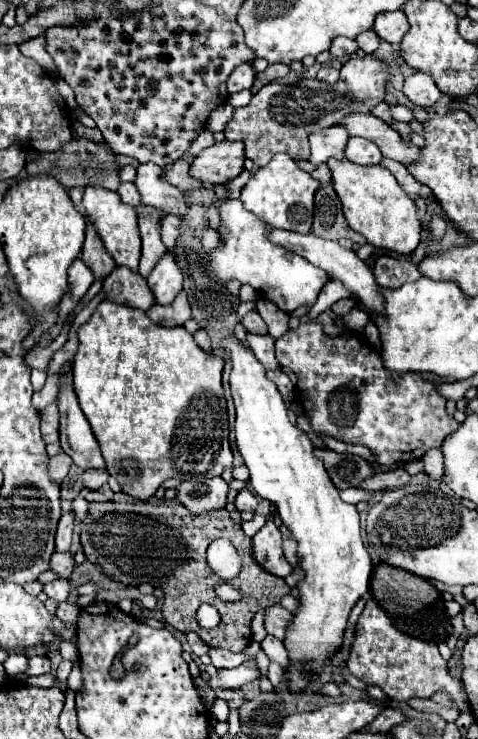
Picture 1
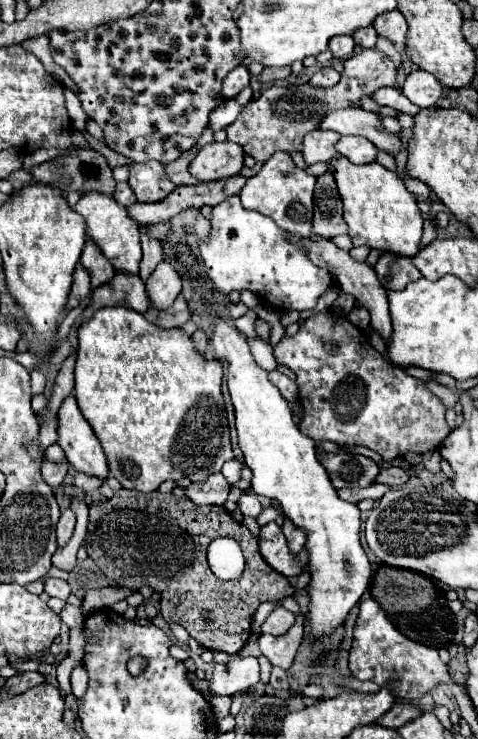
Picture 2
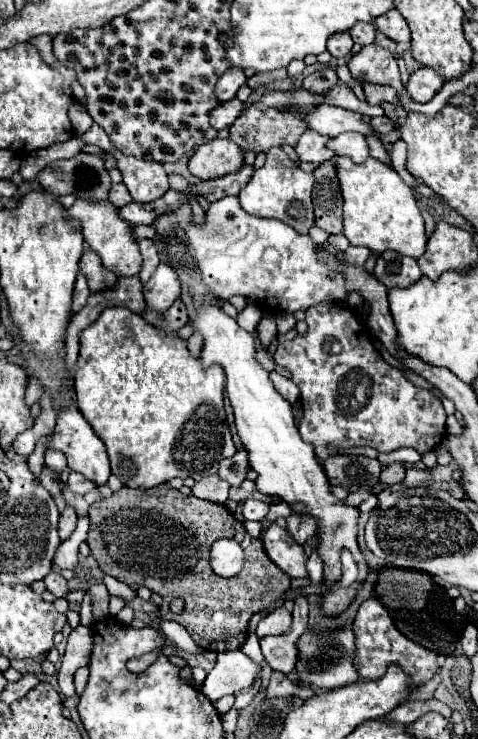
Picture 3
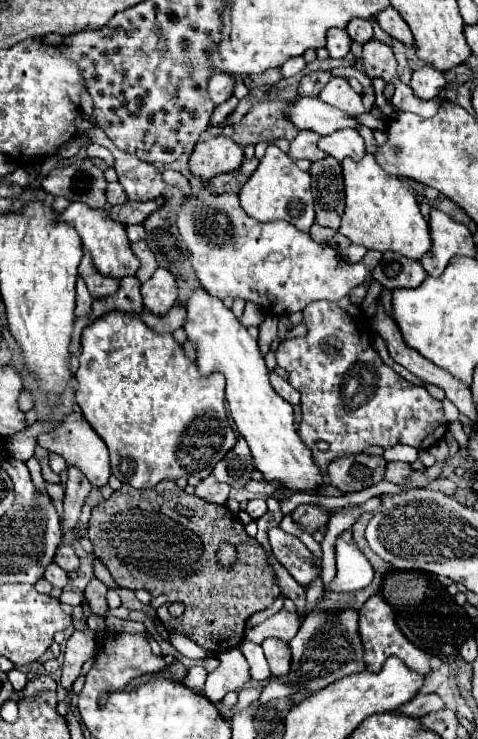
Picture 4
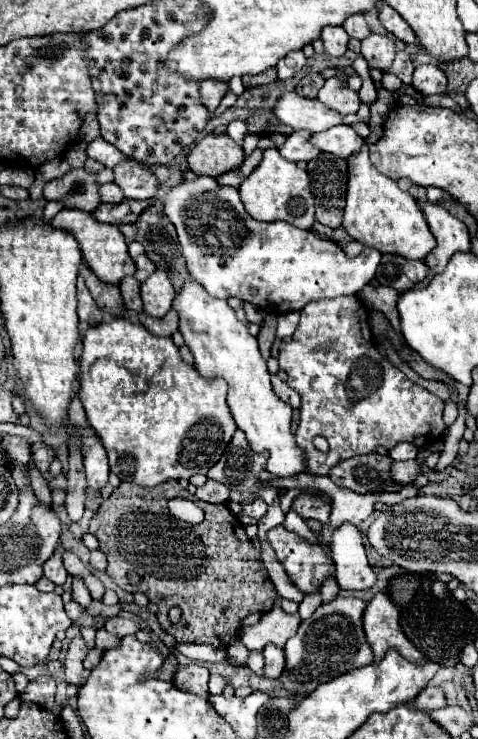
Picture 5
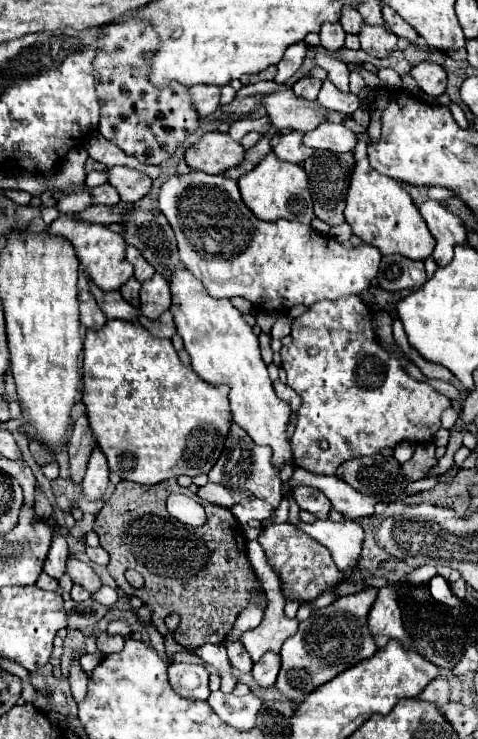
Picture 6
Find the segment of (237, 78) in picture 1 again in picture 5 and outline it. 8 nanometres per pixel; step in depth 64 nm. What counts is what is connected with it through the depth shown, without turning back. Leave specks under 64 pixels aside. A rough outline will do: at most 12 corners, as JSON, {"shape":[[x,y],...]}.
{"shape":[[204,80],[200,94],[214,112],[228,92],[228,82]]}

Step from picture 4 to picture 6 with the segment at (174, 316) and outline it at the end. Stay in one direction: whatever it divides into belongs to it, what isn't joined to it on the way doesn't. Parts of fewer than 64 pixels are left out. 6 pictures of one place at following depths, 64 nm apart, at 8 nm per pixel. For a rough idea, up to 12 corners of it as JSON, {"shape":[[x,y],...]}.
{"shape":[[164,312],[158,320],[140,316],[140,324],[152,336],[172,338],[174,318]]}

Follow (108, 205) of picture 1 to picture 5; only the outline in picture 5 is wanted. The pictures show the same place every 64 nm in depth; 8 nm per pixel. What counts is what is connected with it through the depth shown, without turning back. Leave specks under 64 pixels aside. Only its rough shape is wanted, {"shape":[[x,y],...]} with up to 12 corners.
{"shape":[[64,208],[50,220],[76,236],[100,280],[134,274],[126,238],[116,224]]}

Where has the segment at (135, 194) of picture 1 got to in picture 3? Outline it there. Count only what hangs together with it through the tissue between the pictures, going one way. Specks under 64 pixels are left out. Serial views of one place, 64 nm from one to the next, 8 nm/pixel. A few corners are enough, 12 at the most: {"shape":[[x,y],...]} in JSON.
{"shape":[[124,184],[110,190],[110,202],[122,208],[132,202]]}

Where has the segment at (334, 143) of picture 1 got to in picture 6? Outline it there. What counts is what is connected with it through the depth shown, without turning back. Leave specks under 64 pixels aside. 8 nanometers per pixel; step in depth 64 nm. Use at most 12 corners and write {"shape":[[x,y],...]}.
{"shape":[[284,132],[274,152],[286,162],[300,164],[298,132]]}

